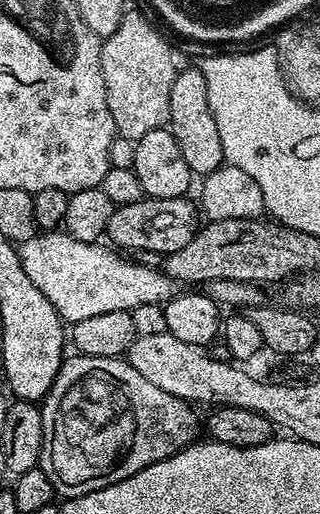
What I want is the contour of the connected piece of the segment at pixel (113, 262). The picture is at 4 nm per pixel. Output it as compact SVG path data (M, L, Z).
M46 230L23 241L19 256L28 278L68 324L114 310L127 312L136 306L165 305L180 292L178 282L165 271L138 260L126 260L103 243L80 242L62 230Z

